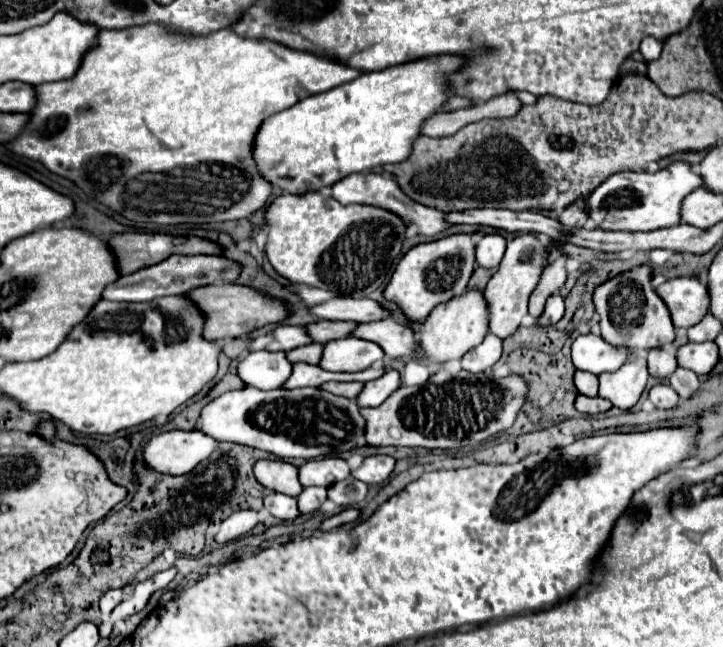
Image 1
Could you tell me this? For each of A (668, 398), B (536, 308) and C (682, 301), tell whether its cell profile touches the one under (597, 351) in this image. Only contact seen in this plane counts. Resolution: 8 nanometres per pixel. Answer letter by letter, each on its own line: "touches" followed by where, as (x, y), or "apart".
A: apart
B: apart
C: apart

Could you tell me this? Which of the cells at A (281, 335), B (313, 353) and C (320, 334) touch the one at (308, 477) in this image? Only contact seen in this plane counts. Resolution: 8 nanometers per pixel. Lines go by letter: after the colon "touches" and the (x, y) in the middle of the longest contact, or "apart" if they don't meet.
A: apart
B: apart
C: apart

